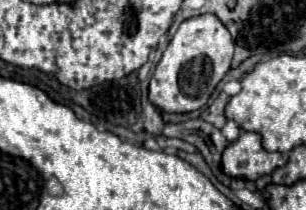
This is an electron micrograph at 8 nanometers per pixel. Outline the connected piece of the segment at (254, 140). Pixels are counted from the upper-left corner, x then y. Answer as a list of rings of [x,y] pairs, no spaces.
[[[245,132],[223,152],[223,172],[247,180],[257,180],[259,176],[271,174],[285,162],[287,154],[267,152],[261,146],[261,136],[257,132]]]

